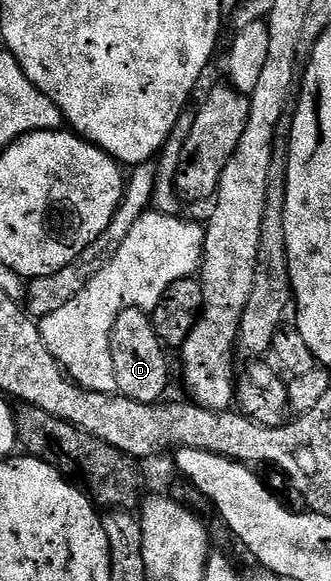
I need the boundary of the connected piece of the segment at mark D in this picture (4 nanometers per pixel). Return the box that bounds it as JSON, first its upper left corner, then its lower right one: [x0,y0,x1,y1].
[112,309,168,405]

